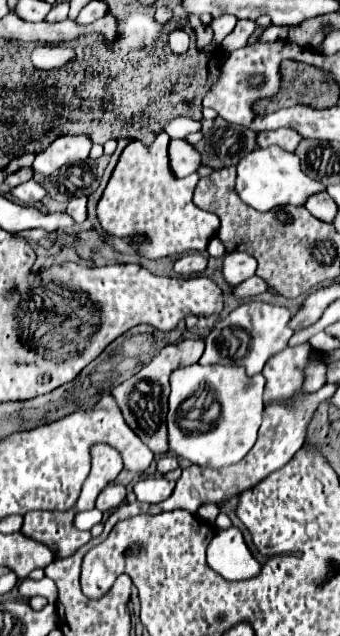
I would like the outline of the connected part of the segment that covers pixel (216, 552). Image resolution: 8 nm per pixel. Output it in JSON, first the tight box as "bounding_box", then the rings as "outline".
{"bounding_box":[207,527,261,581],"outline":[[[237,527],[215,531],[207,547],[207,565],[227,581],[251,579],[261,569],[261,565],[247,549],[243,535]]]}

